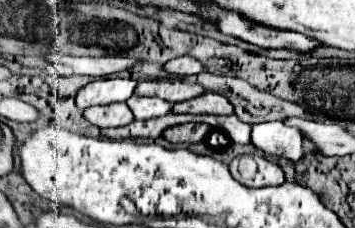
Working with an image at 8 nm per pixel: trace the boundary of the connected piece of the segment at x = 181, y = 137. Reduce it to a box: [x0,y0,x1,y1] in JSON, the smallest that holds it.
[164,123,210,143]

